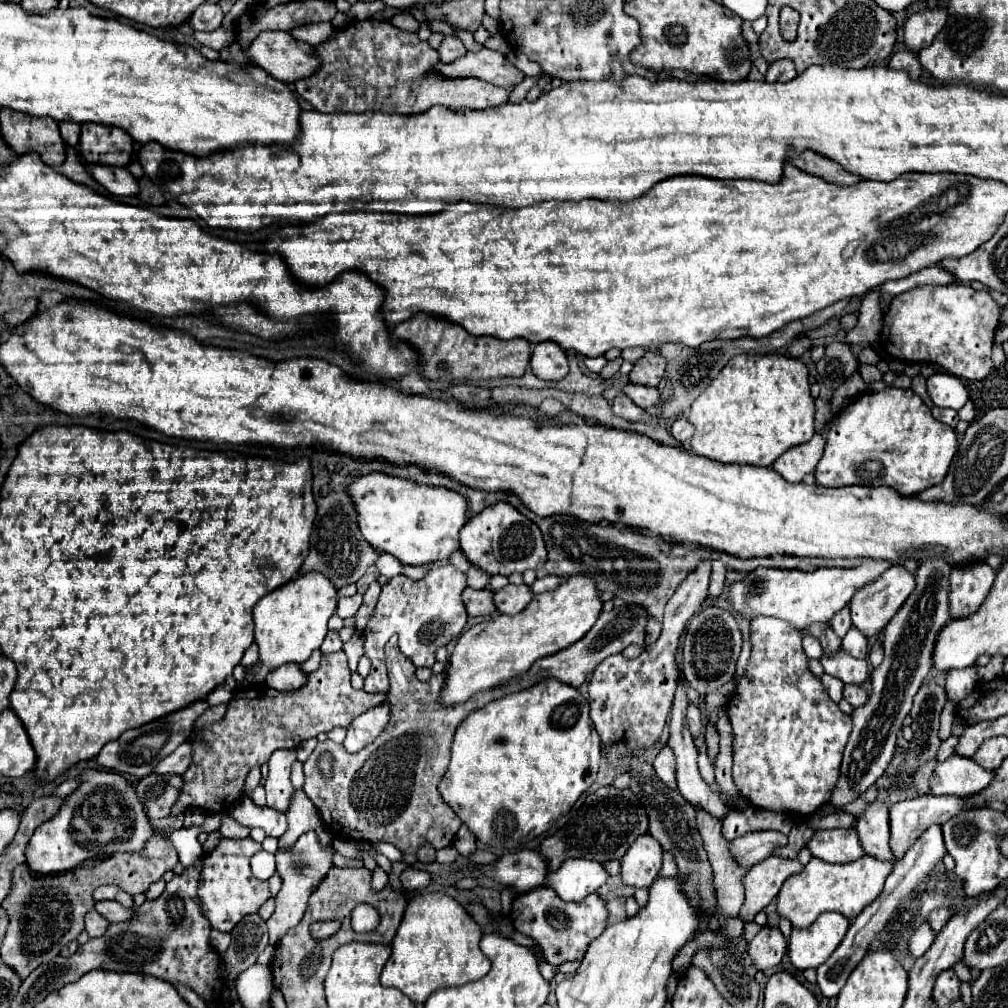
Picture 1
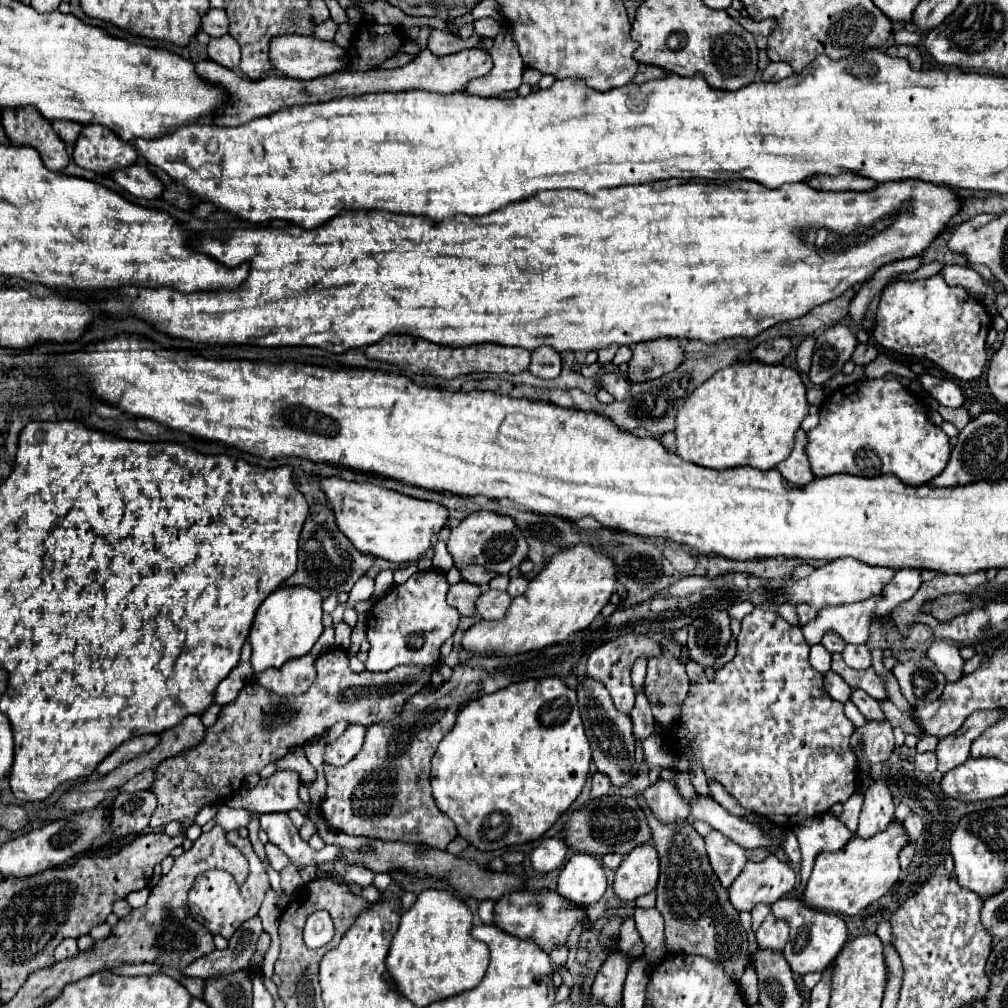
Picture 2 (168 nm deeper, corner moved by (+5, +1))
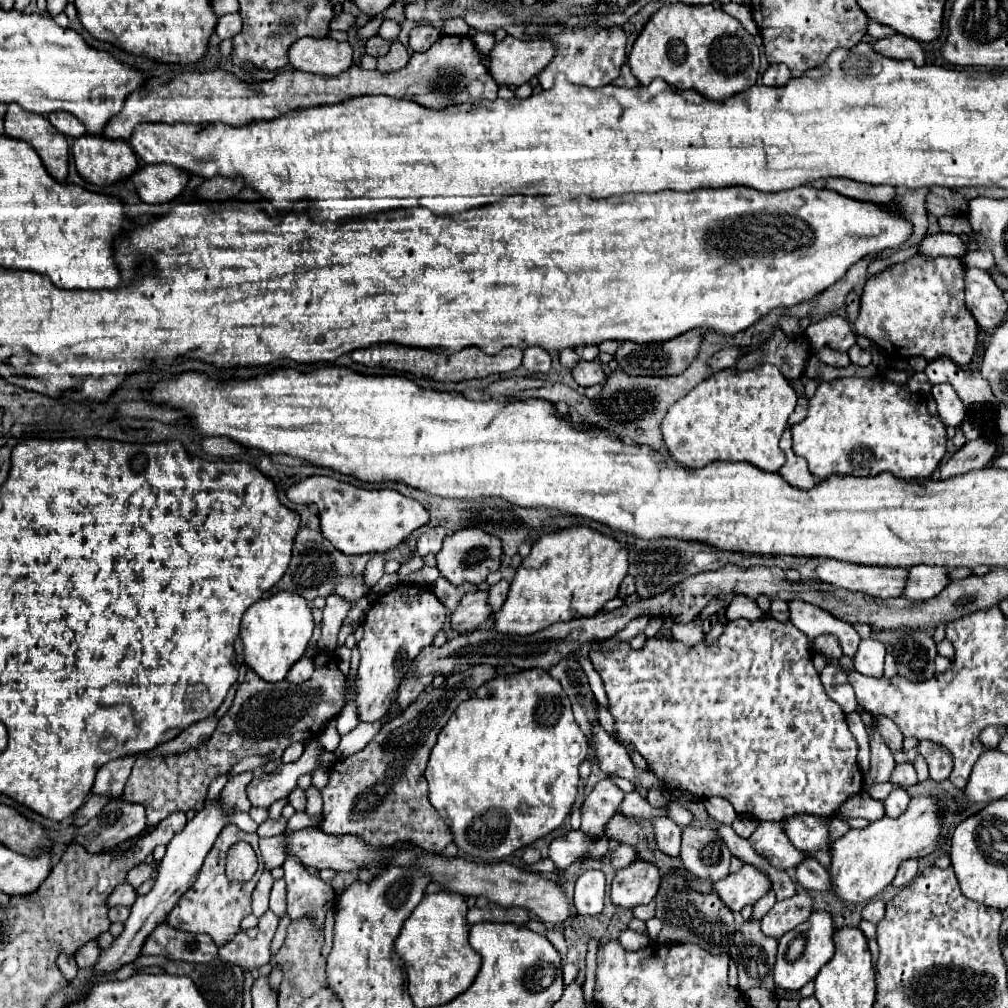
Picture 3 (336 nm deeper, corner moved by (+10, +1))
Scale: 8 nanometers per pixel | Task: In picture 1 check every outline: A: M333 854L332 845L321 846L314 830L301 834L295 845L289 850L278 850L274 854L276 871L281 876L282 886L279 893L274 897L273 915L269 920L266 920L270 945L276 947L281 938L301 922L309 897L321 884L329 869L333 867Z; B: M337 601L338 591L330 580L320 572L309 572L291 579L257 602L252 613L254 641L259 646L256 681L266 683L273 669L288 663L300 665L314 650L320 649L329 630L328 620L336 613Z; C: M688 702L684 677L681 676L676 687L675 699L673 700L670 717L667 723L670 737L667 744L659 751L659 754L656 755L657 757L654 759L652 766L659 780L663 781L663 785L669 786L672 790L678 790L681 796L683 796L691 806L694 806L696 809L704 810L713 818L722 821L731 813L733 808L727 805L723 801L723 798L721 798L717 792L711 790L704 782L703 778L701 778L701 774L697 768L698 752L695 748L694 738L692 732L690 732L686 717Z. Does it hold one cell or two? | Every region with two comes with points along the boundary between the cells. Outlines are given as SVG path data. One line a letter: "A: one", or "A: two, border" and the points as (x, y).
A: one
B: one
C: two, border (666, 745), (669, 746), (674, 757), (675, 781), (678, 789)

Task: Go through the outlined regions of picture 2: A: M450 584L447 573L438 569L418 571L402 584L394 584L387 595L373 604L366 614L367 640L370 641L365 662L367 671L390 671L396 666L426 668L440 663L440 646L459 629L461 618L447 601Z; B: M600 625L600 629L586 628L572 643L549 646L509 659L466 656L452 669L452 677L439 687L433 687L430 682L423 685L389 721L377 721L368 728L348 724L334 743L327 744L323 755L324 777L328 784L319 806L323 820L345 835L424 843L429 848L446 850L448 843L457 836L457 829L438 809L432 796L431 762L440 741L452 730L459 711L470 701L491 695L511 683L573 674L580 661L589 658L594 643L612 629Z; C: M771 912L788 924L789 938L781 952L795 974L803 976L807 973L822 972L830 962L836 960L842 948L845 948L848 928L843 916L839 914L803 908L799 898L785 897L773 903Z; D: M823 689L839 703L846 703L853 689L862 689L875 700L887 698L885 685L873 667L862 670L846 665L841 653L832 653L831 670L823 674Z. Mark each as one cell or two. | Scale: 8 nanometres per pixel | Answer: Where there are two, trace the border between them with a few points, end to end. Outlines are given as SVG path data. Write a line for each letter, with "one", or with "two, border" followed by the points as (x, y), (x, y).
A: one
B: two, border (367, 728), (362, 746), (345, 764), (335, 766), (329, 762), (324, 762)
C: one
D: two, border (831, 670), (842, 679), (852, 689)

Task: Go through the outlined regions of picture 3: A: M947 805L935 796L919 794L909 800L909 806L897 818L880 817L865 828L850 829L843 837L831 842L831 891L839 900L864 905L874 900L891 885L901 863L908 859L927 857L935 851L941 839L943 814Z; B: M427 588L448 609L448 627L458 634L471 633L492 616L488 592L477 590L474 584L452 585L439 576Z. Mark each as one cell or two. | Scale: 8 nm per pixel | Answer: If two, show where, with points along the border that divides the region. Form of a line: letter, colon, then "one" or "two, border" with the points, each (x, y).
A: one
B: two, border (476, 589), (468, 591), (449, 613)

